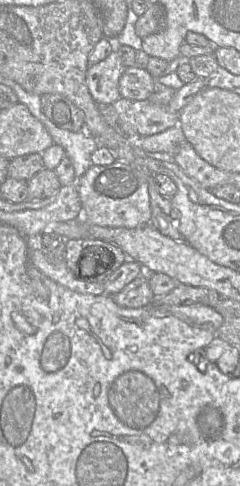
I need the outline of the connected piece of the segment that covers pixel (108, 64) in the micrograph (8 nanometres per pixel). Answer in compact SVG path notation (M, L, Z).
M114 50L106 59L88 67L86 84L97 104L112 105L121 98L119 79L125 69L117 50Z

